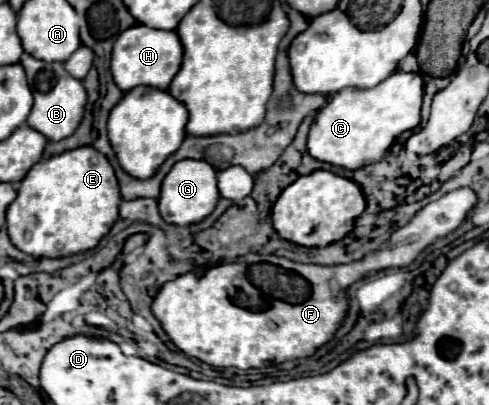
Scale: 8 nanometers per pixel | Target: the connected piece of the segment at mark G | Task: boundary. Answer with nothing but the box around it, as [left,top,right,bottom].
[158,159,220,225]

